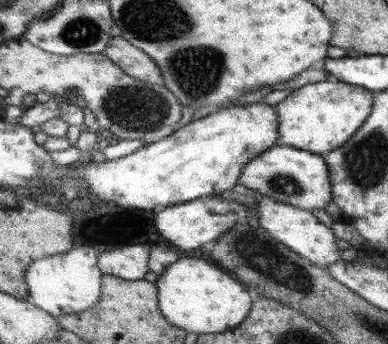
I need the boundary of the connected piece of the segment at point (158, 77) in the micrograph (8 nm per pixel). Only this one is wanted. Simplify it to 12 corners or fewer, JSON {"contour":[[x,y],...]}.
{"contour":[[125,37],[103,53],[133,77],[165,86],[157,62]]}

